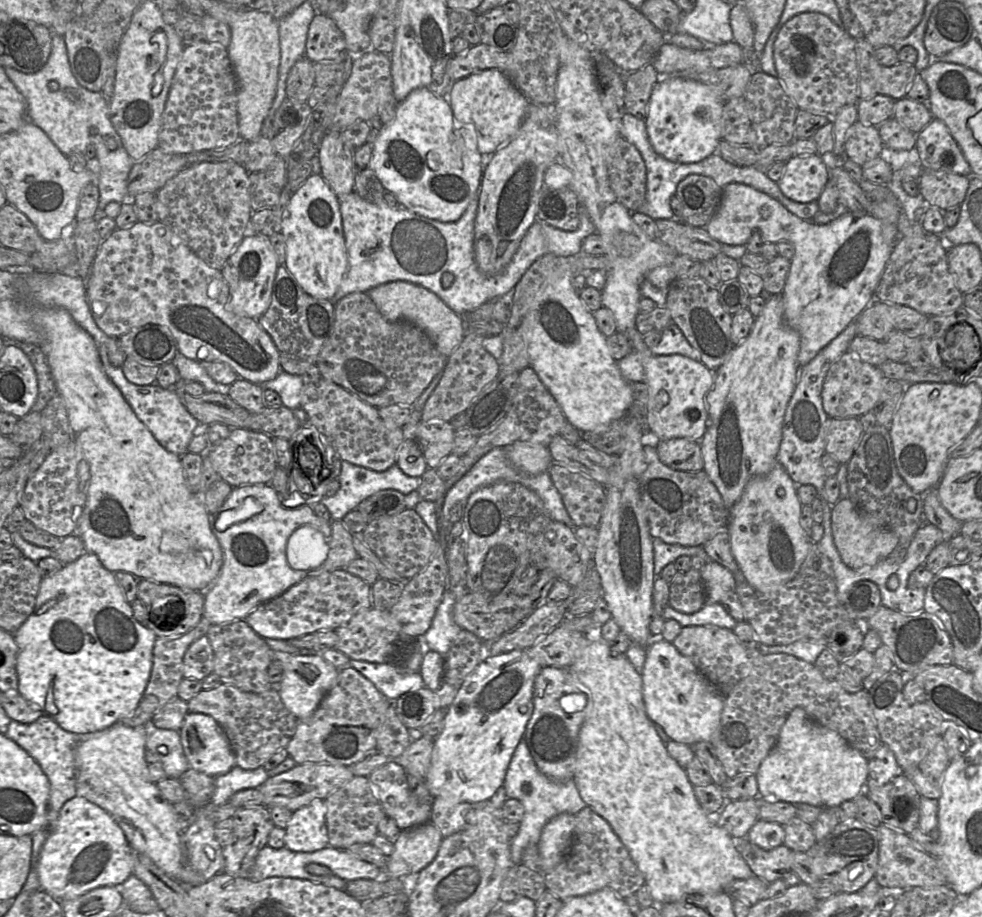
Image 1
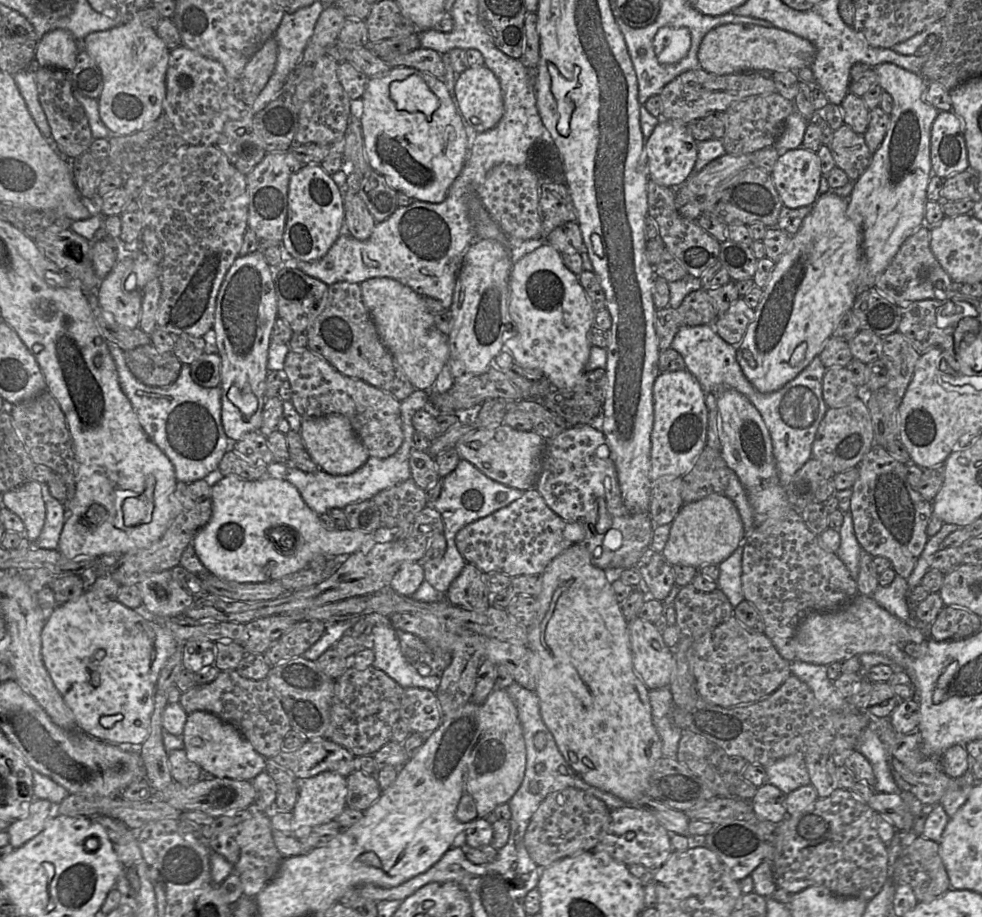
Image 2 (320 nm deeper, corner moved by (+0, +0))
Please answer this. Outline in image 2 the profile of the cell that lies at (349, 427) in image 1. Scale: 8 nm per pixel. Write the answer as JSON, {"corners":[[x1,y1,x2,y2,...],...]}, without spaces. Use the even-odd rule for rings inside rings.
{"corners":[[309,348,290,350,284,362,291,385,291,401,301,417,323,417,333,413,346,416,370,457,387,458,403,442,400,401,363,380,346,376]]}

